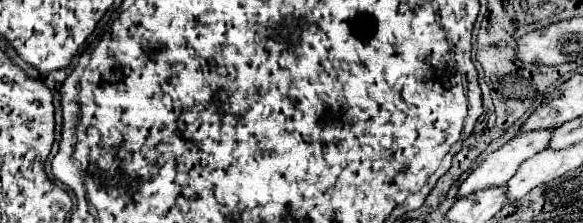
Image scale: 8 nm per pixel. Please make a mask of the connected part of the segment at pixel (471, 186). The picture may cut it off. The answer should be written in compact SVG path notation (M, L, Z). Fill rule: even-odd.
M534 129L534 131L522 131L518 137L510 139L504 147L490 153L460 185L458 197L470 195L474 191L494 187L494 185L506 185L510 177L518 171L524 159L536 155L538 151L546 149L550 143L550 135L554 129Z

